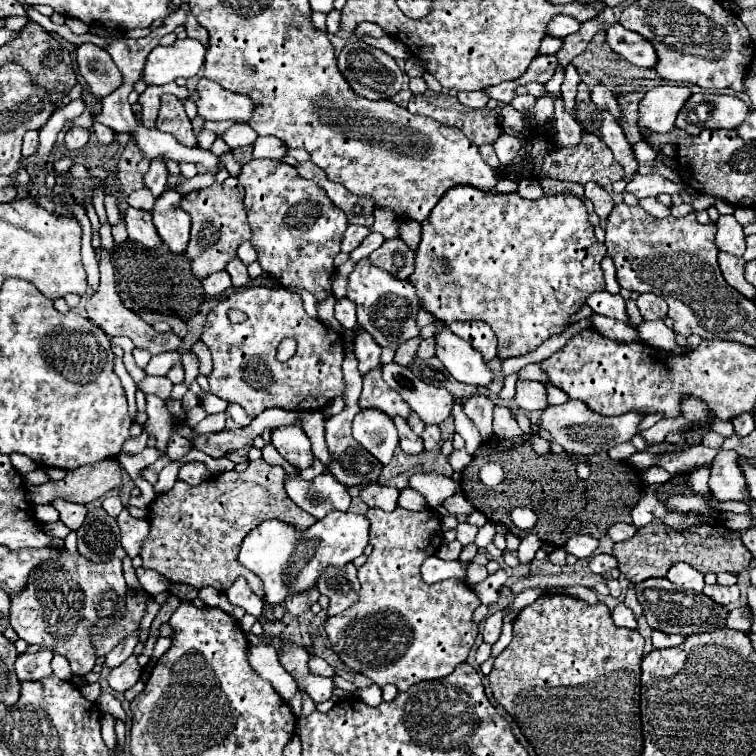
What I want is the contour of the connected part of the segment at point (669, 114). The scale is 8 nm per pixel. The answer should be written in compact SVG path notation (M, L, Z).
M666 84L648 90L640 102L638 126L648 128L652 132L672 130L678 112L682 110L690 96L692 96L690 86L682 84Z

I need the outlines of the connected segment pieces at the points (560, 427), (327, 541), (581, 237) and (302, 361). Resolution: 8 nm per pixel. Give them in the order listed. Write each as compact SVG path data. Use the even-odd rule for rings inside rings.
M568 400L566 404L560 406L548 406L534 428L540 432L548 432L552 436L552 442L560 444L568 454L592 456L630 440L634 434L638 434L640 420L642 420L640 414L622 414L618 418L604 418L588 410L588 406L582 400Z
M352 512L326 514L324 520L318 520L306 530L296 530L280 520L266 520L242 540L238 560L262 580L266 590L264 598L270 604L282 604L288 596L312 590L326 568L342 568L360 556L368 544L368 528L370 522Z
M452 186L452 190L448 190L444 194L444 198L440 198L440 202L430 212L430 216L422 222L422 240L420 240L420 246L416 250L416 266L414 266L414 272L410 274L408 282L416 288L416 296L420 300L420 306L426 312L430 312L434 318L438 318L446 324L464 322L464 320L486 322L498 338L496 358L506 360L512 356L524 356L528 352L534 352L546 338L550 338L554 334L562 334L566 328L570 328L570 324L568 324L570 316L574 316L586 304L586 298L594 292L604 290L604 276L600 270L600 260L604 258L604 254L606 254L606 246L596 240L594 226L588 220L588 210L586 210L582 198L578 198L574 194L552 194L552 196L542 196L538 200L526 200L518 192L500 194L496 190L484 192L484 190L474 188L474 186Z
M282 286L244 288L230 294L208 312L200 340L210 348L214 360L212 374L208 376L210 392L226 402L240 404L250 418L272 406L320 410L346 390L340 334L310 318L302 308L302 296ZM230 310L242 310L246 320L242 324L230 322ZM284 338L294 338L298 348L290 360L280 362L276 348Z

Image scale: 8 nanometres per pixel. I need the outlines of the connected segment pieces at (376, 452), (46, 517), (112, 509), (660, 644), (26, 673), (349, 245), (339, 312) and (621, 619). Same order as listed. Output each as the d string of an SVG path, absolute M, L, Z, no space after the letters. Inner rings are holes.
M360 410L352 422L352 434L354 440L382 464L388 464L398 448L398 430L390 418L380 414L380 410Z
M36 506L36 518L40 518L40 522L58 522L60 514L52 506Z
M112 492L112 494L108 494L108 496L104 498L102 508L104 508L104 510L110 514L110 516L118 516L118 514L124 510L124 504L122 504L120 496L118 496L116 492Z
M652 632L652 644L654 648L674 648L678 644L682 644L684 638L682 636L668 636L668 634L662 634L662 632Z
M38 650L32 654L20 654L16 660L16 674L22 682L40 682L48 676L52 676L52 652L50 650Z
M348 224L346 232L344 232L344 238L342 238L342 252L352 252L366 236L370 234L368 228L364 226L356 226L356 224Z
M346 298L336 300L336 318L340 320L340 324L344 328L356 328L358 320L356 320L356 306L352 306L352 302L348 302Z
M618 604L618 606L612 610L612 620L614 620L614 624L620 626L620 628L632 628L632 630L636 628L636 618L634 618L632 610L626 608L624 604Z

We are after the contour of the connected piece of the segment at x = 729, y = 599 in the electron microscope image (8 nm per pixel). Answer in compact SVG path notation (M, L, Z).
M714 584L714 586L704 586L704 594L710 596L714 602L722 604L722 606L728 606L728 604L734 604L738 602L740 598L740 588L734 584L734 586L722 586L722 584Z

